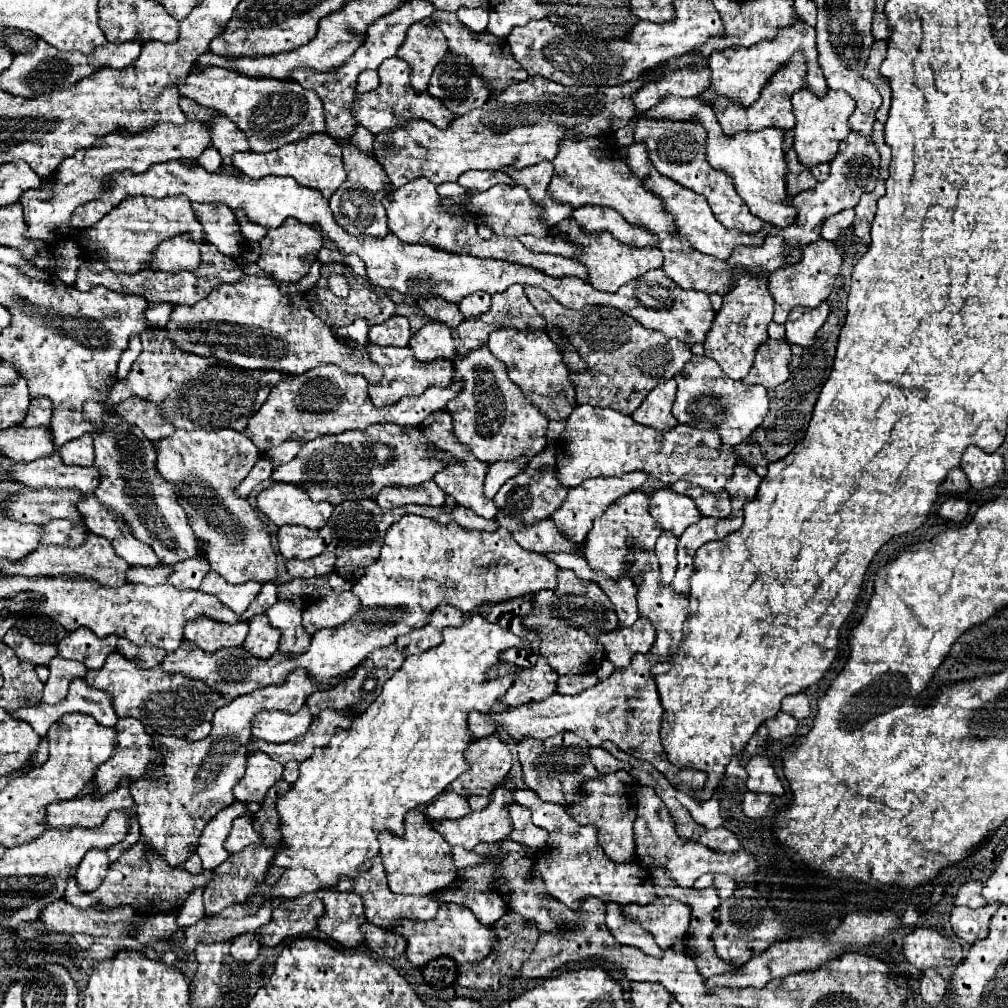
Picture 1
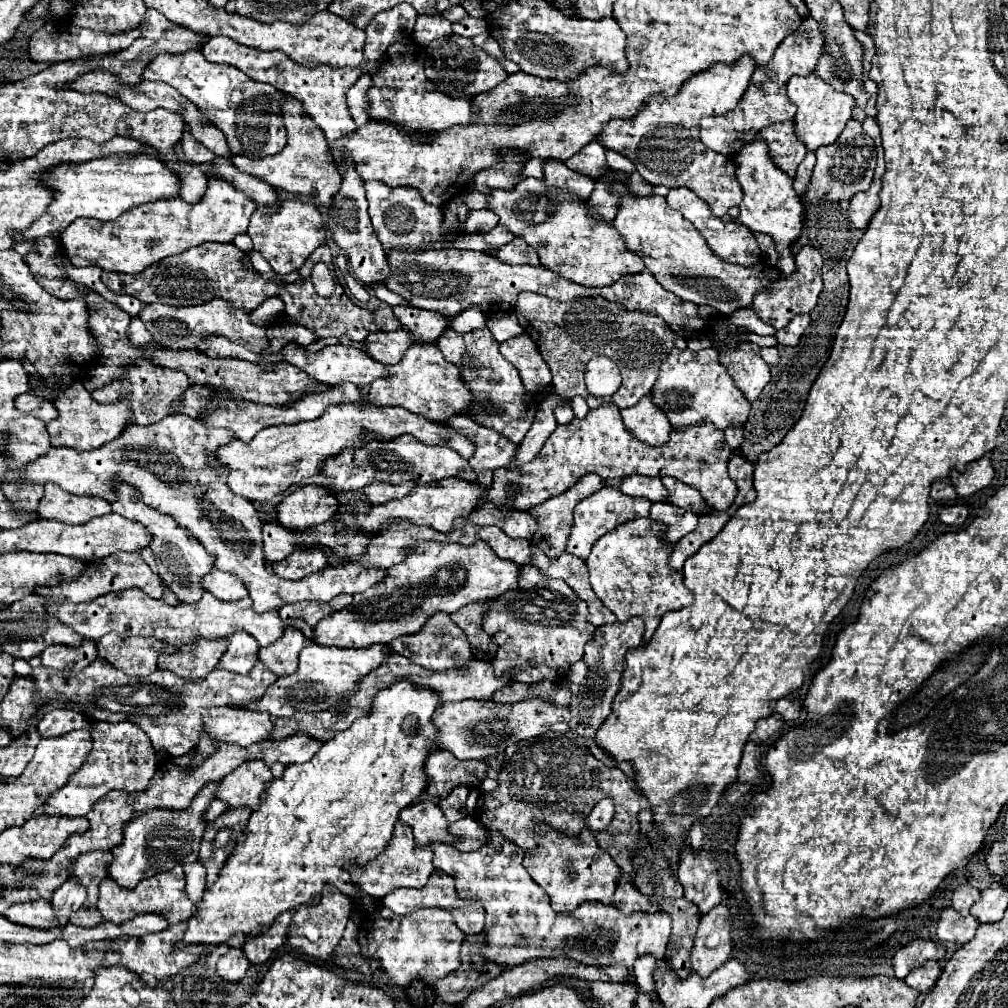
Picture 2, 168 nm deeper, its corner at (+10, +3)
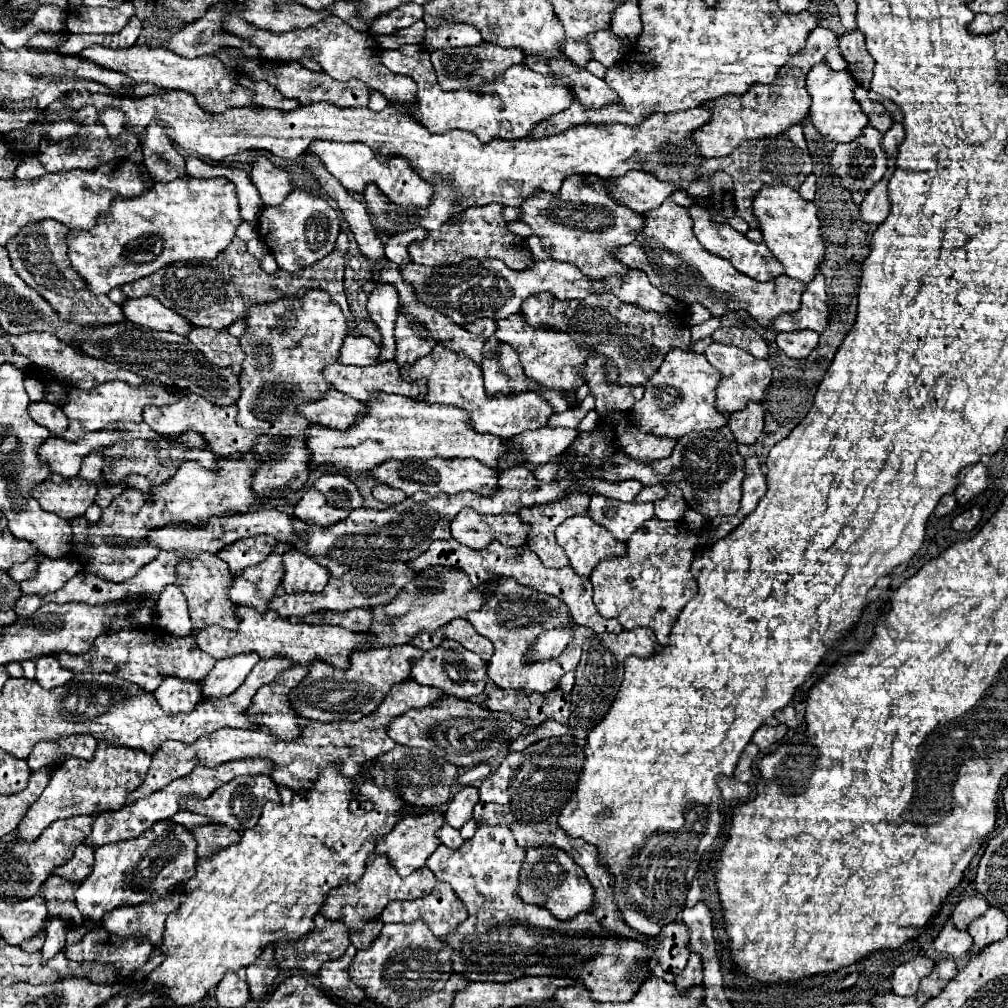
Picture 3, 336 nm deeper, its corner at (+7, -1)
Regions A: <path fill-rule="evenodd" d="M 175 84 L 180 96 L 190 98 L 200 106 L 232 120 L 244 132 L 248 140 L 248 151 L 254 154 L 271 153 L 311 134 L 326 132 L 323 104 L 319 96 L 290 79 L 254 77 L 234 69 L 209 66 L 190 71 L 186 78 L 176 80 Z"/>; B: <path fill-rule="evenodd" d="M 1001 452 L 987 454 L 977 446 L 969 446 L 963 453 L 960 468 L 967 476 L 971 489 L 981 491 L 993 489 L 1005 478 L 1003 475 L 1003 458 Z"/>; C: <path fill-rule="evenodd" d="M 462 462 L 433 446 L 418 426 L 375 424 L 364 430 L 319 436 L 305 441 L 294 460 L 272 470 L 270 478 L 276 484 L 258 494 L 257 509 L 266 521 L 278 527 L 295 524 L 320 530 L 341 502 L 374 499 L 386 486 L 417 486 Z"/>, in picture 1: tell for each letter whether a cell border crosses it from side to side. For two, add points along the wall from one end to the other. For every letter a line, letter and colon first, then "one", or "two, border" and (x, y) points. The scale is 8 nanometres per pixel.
A: one
B: one
C: two, border (276, 483), (294, 483), (300, 486), (314, 501), (327, 501), (333, 506)

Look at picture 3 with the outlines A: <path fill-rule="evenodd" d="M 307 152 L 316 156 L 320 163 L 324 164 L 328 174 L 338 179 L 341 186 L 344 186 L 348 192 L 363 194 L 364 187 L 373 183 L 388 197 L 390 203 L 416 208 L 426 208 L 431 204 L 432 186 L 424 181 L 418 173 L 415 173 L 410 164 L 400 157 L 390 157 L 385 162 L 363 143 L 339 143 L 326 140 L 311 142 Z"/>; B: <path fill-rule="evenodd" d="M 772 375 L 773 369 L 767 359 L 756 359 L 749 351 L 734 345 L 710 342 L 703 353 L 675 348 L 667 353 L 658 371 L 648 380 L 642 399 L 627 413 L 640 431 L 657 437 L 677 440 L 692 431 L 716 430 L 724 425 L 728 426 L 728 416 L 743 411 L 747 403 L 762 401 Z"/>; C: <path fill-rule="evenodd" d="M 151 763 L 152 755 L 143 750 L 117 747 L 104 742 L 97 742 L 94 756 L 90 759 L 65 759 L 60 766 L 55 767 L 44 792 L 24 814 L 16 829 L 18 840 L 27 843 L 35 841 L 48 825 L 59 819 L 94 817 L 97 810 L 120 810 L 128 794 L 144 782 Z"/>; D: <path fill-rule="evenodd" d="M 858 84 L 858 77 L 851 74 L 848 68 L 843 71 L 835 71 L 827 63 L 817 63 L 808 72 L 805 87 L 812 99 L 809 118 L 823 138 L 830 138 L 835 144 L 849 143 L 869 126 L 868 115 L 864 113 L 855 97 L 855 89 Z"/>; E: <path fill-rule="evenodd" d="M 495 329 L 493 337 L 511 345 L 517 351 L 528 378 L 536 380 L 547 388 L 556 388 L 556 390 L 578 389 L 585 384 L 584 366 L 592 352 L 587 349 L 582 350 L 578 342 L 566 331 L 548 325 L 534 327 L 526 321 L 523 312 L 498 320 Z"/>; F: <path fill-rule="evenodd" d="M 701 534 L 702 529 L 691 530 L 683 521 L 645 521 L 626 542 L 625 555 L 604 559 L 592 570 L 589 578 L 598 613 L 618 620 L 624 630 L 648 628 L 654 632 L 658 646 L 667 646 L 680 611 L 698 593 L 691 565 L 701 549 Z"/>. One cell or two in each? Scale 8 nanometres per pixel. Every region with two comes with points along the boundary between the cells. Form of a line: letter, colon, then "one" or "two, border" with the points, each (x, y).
A: one
B: two, border (702, 354), (720, 374), (720, 379), (715, 386), (714, 405), (722, 415), (727, 417)
C: one
D: one
E: one
F: one

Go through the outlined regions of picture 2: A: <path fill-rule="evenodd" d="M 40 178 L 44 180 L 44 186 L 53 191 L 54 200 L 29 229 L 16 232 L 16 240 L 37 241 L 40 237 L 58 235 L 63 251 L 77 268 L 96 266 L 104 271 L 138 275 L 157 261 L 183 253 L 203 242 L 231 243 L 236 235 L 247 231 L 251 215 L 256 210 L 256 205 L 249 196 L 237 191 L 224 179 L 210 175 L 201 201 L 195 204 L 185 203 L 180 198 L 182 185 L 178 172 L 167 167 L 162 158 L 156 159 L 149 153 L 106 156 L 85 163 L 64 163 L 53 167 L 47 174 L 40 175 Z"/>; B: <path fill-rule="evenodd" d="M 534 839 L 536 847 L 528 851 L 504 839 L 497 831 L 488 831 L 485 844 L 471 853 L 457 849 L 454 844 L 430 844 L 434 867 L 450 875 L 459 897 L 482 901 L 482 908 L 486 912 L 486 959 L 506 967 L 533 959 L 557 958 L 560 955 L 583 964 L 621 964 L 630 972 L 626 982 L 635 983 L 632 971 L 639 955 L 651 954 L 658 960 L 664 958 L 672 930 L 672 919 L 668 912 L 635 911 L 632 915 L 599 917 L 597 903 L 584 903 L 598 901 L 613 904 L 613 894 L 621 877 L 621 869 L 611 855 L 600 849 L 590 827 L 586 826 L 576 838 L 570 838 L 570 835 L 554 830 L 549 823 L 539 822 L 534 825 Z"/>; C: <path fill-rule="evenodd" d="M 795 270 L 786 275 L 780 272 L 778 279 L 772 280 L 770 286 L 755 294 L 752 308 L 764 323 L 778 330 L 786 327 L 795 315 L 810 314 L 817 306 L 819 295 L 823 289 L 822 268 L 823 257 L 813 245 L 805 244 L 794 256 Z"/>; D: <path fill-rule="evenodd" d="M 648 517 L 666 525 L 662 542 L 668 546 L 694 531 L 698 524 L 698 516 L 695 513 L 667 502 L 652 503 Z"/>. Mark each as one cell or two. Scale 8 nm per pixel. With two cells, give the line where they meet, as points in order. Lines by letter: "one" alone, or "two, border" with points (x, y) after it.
A: two, border (179, 197), (142, 202), (107, 221), (91, 217), (78, 217), (60, 235)
B: two, border (525, 851), (522, 858), (523, 866), (544, 891), (553, 909), (570, 911), (583, 902)
C: one
D: one

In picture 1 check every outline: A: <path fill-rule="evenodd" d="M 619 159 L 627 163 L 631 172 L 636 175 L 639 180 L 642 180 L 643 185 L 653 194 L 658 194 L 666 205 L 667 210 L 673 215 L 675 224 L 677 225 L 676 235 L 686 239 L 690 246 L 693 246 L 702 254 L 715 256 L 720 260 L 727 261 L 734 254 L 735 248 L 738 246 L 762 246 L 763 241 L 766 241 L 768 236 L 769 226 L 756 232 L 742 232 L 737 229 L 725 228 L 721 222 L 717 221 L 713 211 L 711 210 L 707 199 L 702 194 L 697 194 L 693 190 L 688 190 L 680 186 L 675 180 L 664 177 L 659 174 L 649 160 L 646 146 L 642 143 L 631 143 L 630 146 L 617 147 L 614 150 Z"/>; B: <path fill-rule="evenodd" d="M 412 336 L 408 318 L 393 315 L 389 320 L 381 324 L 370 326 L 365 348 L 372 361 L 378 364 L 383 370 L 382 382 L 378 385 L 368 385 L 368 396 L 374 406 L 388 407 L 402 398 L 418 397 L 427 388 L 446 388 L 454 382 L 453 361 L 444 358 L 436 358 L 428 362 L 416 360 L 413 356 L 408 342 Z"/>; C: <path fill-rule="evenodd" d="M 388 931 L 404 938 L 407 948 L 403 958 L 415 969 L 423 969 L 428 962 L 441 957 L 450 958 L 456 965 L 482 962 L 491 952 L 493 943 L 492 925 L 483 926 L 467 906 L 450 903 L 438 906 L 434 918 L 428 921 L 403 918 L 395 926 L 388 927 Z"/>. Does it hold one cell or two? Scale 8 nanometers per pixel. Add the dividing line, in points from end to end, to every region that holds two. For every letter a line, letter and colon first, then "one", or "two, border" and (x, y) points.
A: one
B: two, border (366, 345), (387, 345), (407, 345)
C: one

